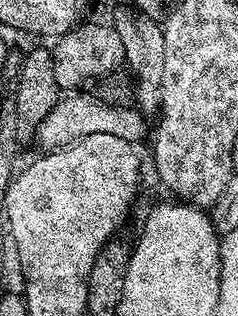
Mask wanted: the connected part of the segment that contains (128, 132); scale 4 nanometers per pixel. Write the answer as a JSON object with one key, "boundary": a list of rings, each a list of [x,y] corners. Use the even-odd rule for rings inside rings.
{"boundary":[[[71,92],[60,97],[59,103],[45,116],[45,120],[40,124],[37,131],[37,143],[40,151],[54,152],[66,150],[75,142],[80,142],[85,136],[121,136],[121,140],[142,143],[143,133],[147,126],[143,123],[143,118],[137,111],[131,110],[130,105],[114,106],[105,104],[100,98],[92,96],[87,92]]]}

